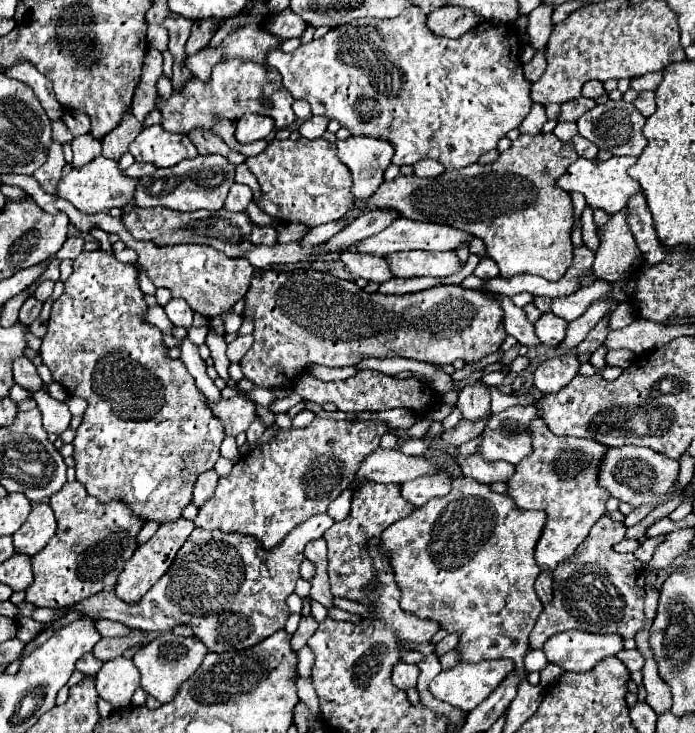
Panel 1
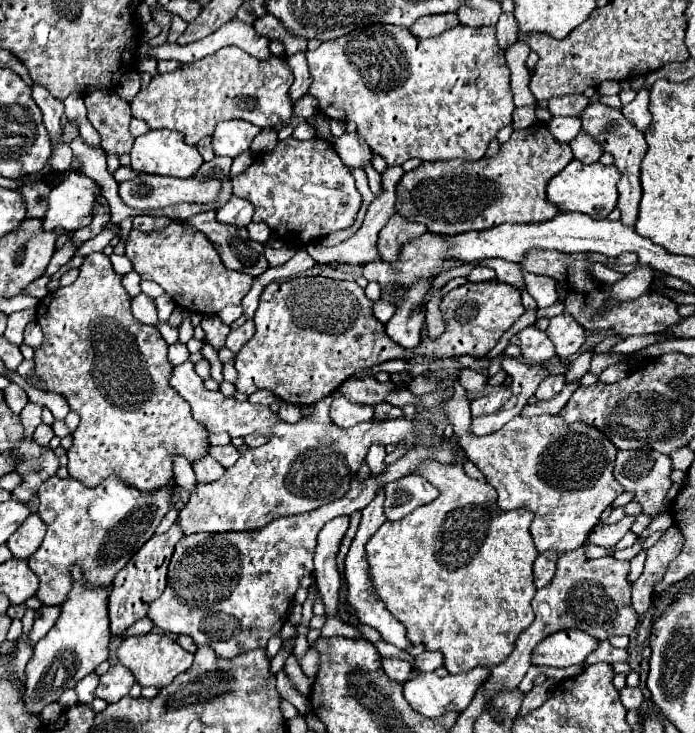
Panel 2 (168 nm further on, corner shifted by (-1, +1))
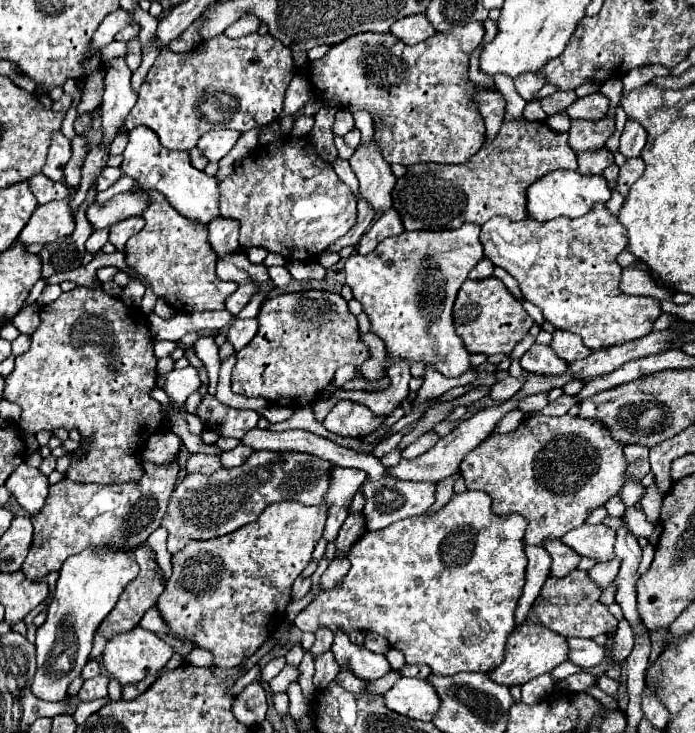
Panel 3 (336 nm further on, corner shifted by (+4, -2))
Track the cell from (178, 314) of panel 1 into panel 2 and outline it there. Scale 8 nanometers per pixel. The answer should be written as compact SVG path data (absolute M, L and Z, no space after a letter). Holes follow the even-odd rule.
M185 312L185 318L183 318L181 326L179 326L179 342L187 344L191 338L193 338L193 326L189 322L189 312Z

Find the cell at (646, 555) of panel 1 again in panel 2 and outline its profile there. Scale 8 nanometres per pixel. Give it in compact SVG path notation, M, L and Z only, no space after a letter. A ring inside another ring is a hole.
M639 552L633 560L631 560L631 570L629 570L629 584L633 584L641 572L643 572L643 564L645 564L645 552Z

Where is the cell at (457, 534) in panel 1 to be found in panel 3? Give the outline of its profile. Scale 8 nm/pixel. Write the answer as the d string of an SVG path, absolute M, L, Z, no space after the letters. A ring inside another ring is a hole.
M462 491L462 493L454 493L452 499L436 513L424 513L418 517L408 517L402 519L398 523L394 523L392 527L386 529L378 529L378 531L366 531L358 543L354 543L354 547L348 551L348 559L352 563L350 571L346 573L346 577L342 579L342 585L334 591L322 591L322 595L312 601L294 621L294 625L300 631L316 631L318 625L326 625L332 631L336 629L344 629L346 633L350 631L376 631L380 635L384 635L390 643L390 647L400 649L406 657L408 665L428 665L432 669L434 675L456 675L462 671L468 673L478 673L478 671L494 671L494 667L498 667L504 661L506 655L506 641L508 637L514 633L516 623L514 623L514 613L518 607L518 599L522 595L522 587L524 587L524 571L526 571L526 553L524 553L524 531L528 527L528 521L522 519L522 515L514 513L514 515L494 515L492 509L492 499L490 495L482 493L482 491Z

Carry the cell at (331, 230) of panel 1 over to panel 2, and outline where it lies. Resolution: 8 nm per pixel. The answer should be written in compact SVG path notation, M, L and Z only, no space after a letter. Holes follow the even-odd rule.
M345 132L341 138L335 138L333 148L345 166L361 168L363 164L371 162L371 148L357 132Z

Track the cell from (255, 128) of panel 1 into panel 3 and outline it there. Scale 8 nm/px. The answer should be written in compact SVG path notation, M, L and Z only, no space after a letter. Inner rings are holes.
M220 129L220 131L208 131L200 137L198 141L198 149L206 155L208 161L220 161L240 139L240 131L232 131L232 129Z

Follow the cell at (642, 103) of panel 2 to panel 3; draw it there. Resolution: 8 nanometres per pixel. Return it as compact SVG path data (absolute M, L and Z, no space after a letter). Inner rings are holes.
M628 117L626 125L624 125L624 131L620 135L620 147L618 147L618 151L624 157L638 157L642 147L644 147L644 143L646 143L646 137L648 137L646 129L638 121Z

